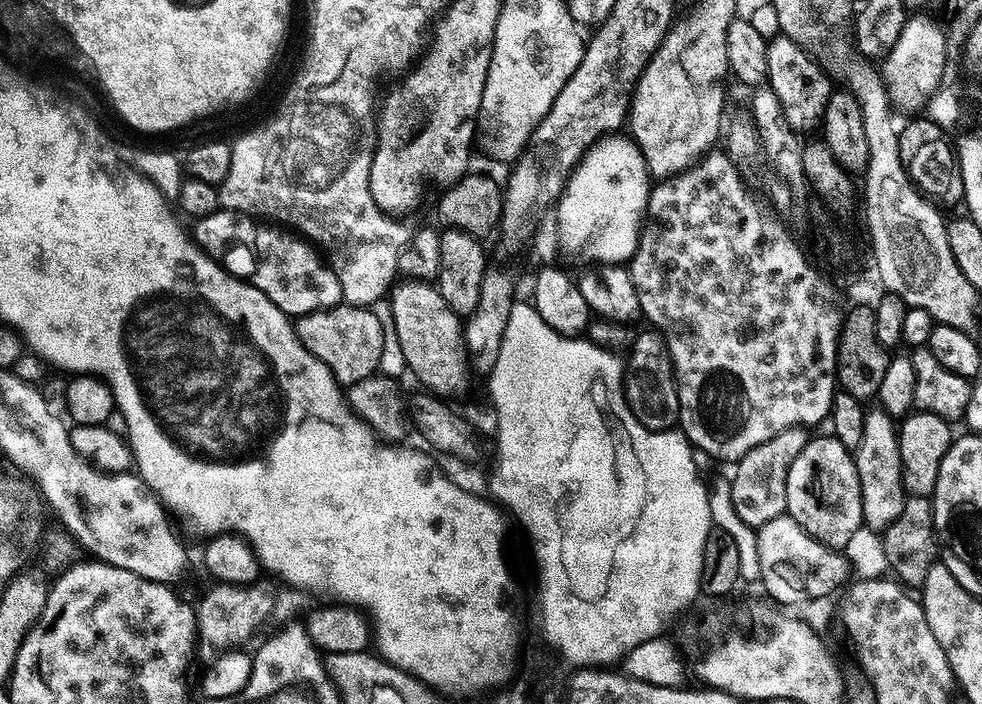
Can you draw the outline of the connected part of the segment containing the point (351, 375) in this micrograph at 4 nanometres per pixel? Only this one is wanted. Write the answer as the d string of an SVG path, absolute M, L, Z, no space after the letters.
M339 303L335 308L312 312L295 321L296 336L332 371L332 377L341 386L362 382L380 367L382 358L382 326L371 307L360 308L357 304Z

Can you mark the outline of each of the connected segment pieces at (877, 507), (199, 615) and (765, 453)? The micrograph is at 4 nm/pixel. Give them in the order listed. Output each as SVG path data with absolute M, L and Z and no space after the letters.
M869 407L862 422L862 442L854 450L858 482L862 490L863 527L872 528L876 533L883 533L885 528L902 514L902 506L906 499L902 482L902 458L898 450L897 421L884 411L883 407Z
M265 582L252 584L217 583L194 608L199 643L213 644L218 650L236 650L277 611L277 589Z
M791 428L770 438L762 446L752 448L735 465L736 477L730 481L734 510L738 512L738 518L742 518L742 522L753 530L759 529L771 519L785 515L784 501L780 497L784 494L788 468L794 462L796 455L808 445L809 439L809 433L805 429Z

